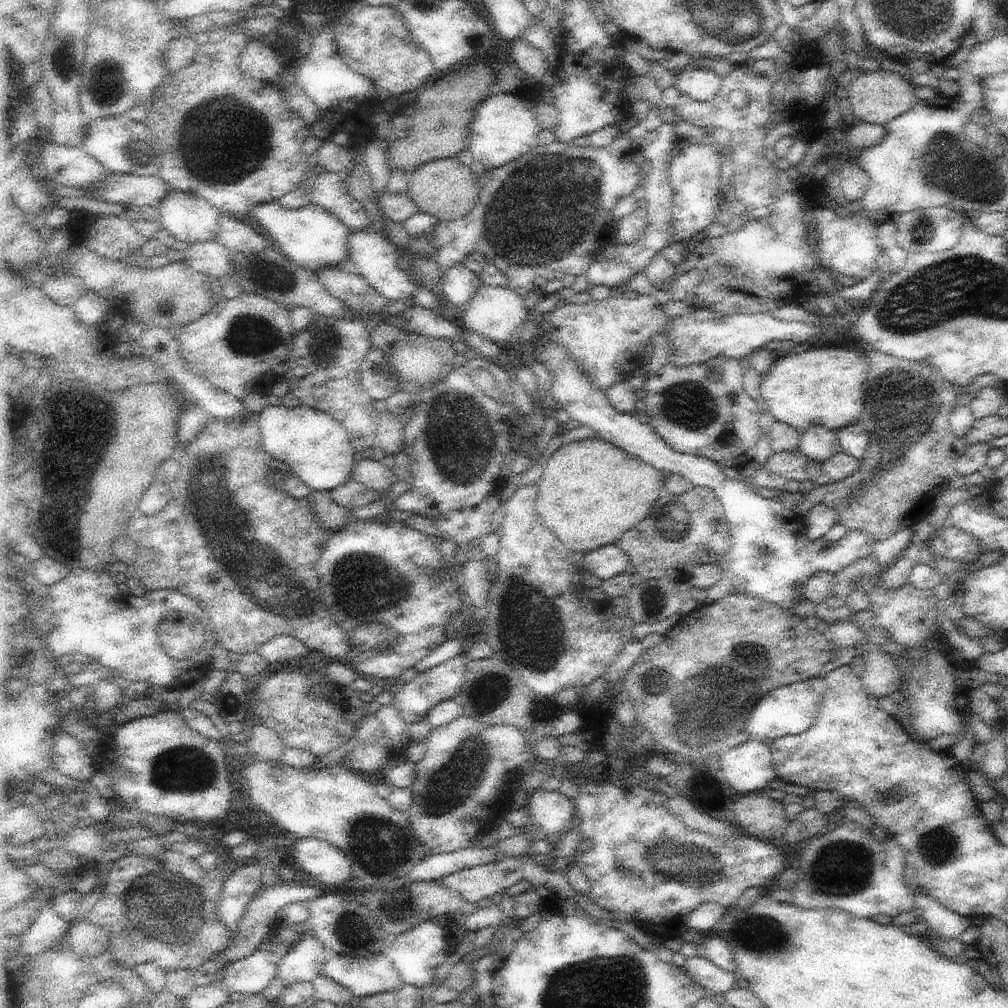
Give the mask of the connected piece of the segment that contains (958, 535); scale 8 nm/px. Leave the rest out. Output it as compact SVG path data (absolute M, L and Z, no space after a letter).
M953 524L946 529L940 529L935 533L941 536L949 550L948 559L958 560L958 562L975 562L984 550L973 537Z

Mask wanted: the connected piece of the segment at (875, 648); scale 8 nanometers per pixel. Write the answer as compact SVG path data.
M871 645L864 656L863 682L870 694L878 699L899 690L902 672L894 662L895 657L884 651L880 645Z

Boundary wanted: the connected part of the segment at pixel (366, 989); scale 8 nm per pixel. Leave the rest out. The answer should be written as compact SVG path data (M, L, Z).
M327 951L322 974L362 999L378 993L397 993L404 985L400 973L384 954L368 958L349 957Z

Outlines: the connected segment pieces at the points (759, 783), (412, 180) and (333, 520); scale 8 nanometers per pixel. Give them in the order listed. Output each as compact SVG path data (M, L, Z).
M749 738L728 749L722 770L740 795L765 790L768 782L777 778L772 749L758 739Z
M456 157L431 160L420 165L408 176L407 195L416 203L420 212L436 216L439 220L453 221L464 218L475 208L481 191L478 186L479 178Z
M313 490L308 498L313 504L317 519L330 532L342 528L346 523L353 520L352 517L348 517L350 510L334 502L331 493L328 491Z

